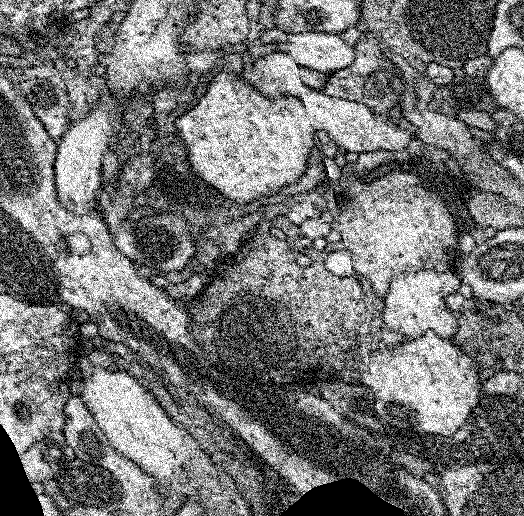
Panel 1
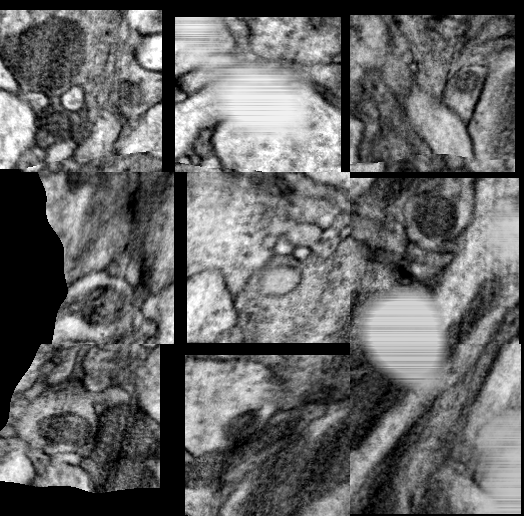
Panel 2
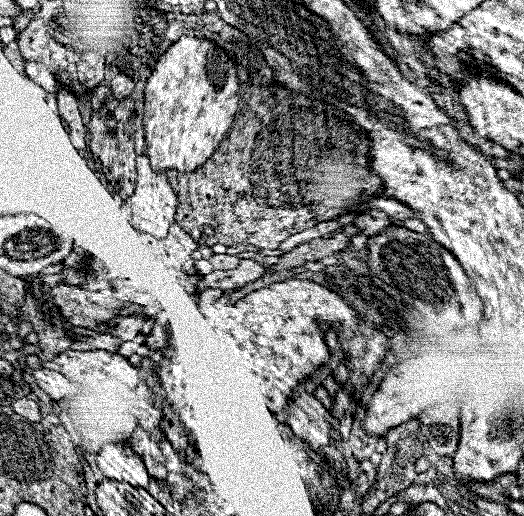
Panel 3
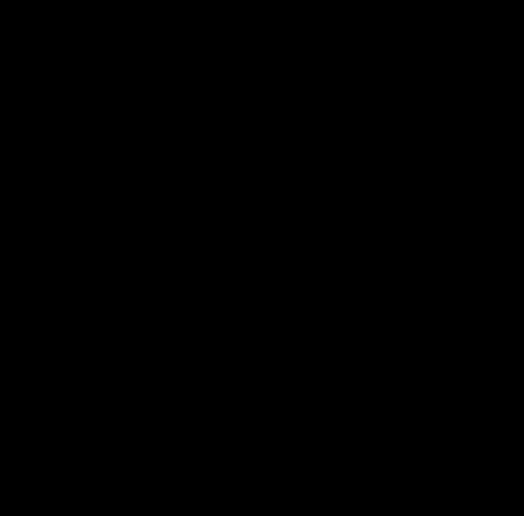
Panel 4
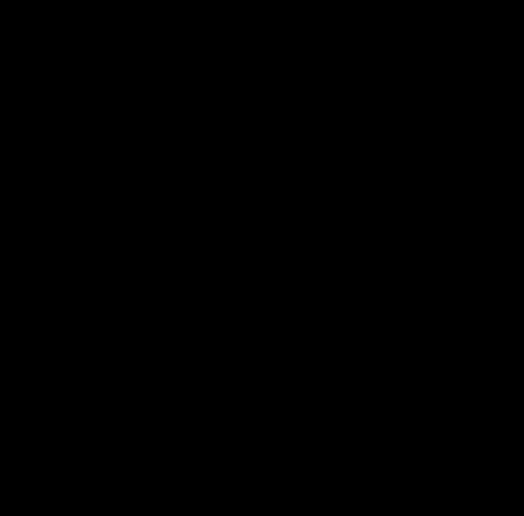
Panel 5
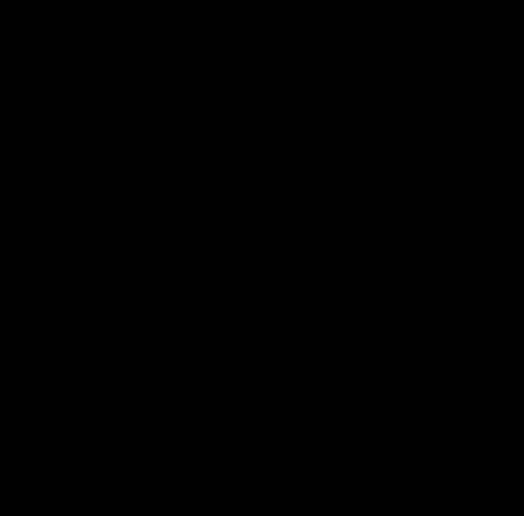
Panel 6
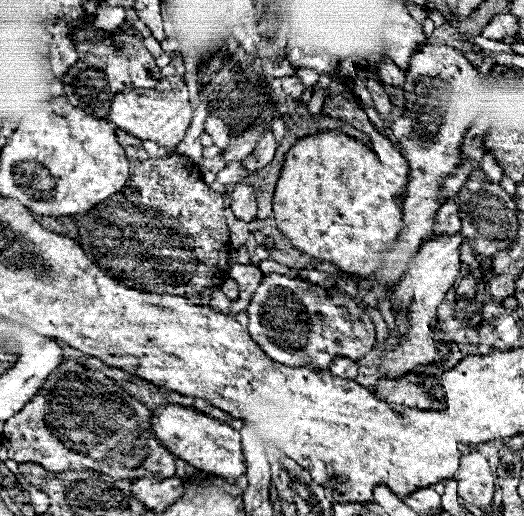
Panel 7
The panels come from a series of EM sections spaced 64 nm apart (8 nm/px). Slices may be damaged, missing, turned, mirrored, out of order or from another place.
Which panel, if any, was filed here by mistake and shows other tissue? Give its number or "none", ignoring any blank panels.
none

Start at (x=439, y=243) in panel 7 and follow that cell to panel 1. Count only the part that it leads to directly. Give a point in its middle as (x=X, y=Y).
(x=77, y=171)

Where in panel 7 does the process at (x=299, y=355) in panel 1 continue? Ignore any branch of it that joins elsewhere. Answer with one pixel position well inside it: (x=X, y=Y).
(x=179, y=250)

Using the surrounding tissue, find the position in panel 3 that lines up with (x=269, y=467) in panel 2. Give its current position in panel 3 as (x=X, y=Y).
(x=240, y=17)

